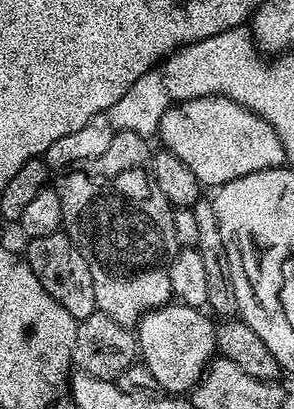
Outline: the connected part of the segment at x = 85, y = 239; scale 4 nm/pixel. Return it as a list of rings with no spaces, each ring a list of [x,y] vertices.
[[[117,131],[114,141],[110,141],[110,149],[106,149],[106,153],[102,153],[102,157],[61,174],[59,176],[60,184],[56,183],[54,187],[61,199],[63,230],[79,247],[82,257],[86,257],[86,265],[90,265],[90,281],[94,281],[94,301],[97,311],[114,317],[114,321],[118,321],[118,325],[129,329],[135,328],[139,324],[140,318],[148,311],[154,311],[157,307],[165,306],[173,298],[170,269],[177,253],[182,250],[178,237],[174,233],[174,217],[172,216],[174,208],[171,203],[166,201],[166,197],[162,197],[162,189],[158,189],[158,185],[152,180],[148,143],[149,140],[138,133]]]

